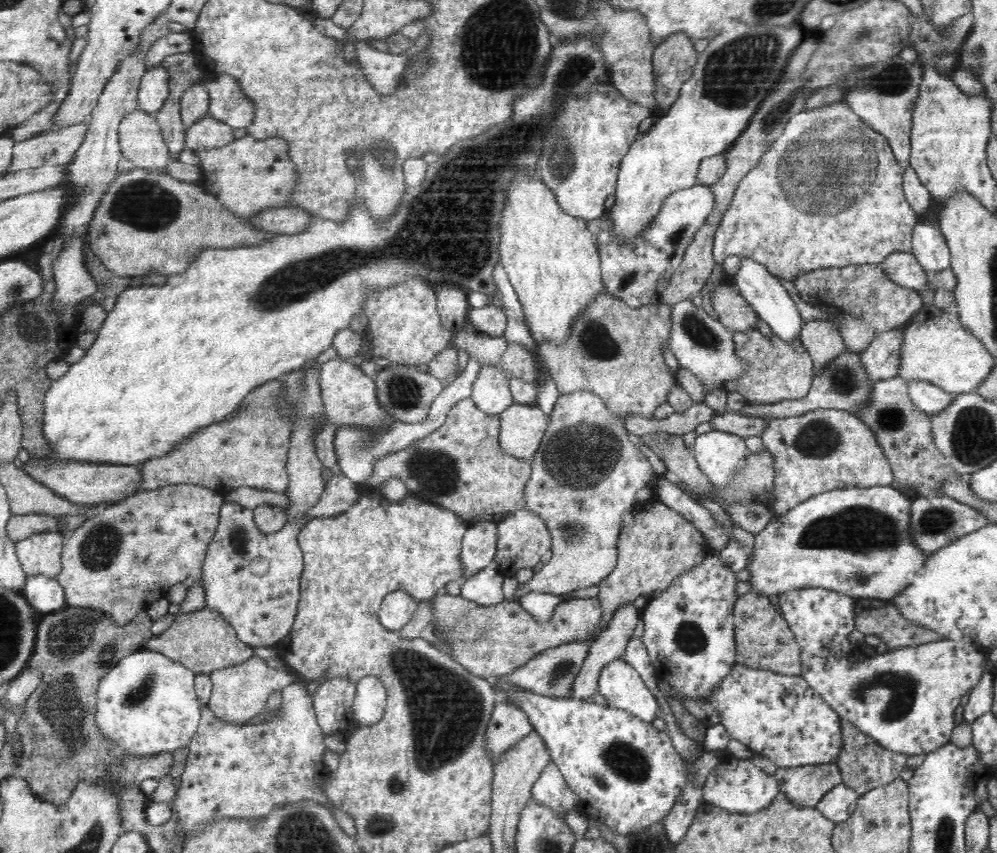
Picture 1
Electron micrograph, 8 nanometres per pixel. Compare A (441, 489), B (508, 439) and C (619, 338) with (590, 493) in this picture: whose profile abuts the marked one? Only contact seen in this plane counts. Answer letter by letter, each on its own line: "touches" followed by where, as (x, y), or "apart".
A: touches (527, 483)
B: touches (542, 439)
C: touches (597, 396)

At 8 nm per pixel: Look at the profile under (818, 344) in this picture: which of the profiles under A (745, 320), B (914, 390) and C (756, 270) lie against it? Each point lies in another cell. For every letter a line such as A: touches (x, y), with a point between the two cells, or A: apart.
A: apart
B: apart
C: touches (801, 328)

